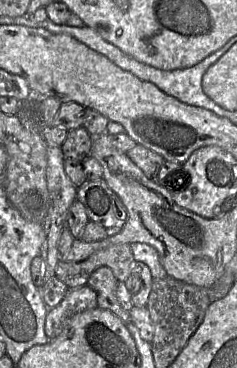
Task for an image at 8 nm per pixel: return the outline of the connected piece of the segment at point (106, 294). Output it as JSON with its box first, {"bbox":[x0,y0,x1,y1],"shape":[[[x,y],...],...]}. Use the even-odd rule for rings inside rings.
{"bbox":[87,266,131,323],"shape":[[[102,266],[90,275],[87,286],[97,294],[97,307],[109,310],[125,323],[129,323],[131,322],[130,312],[122,307],[116,295],[118,283],[112,270]]]}

